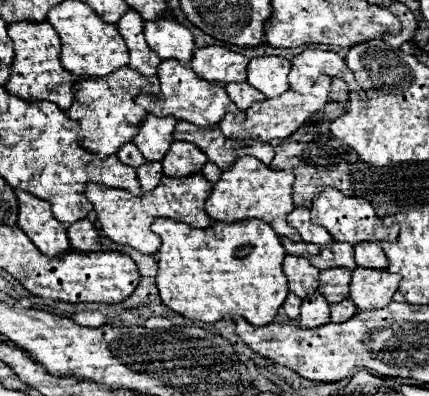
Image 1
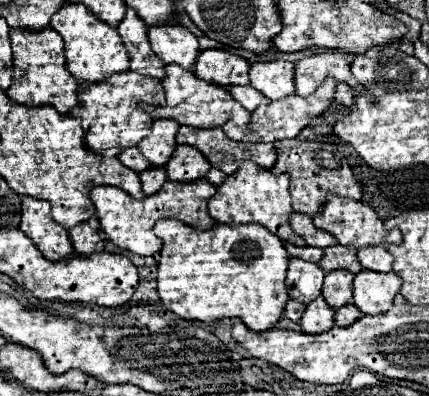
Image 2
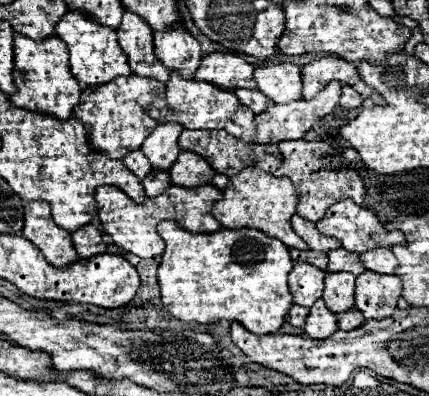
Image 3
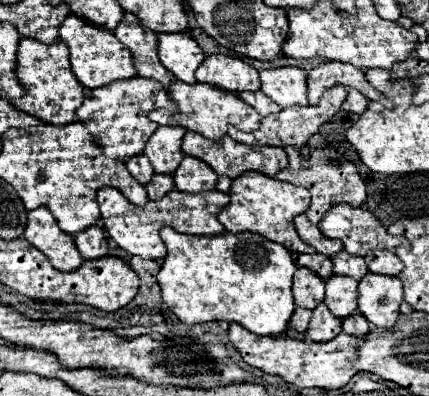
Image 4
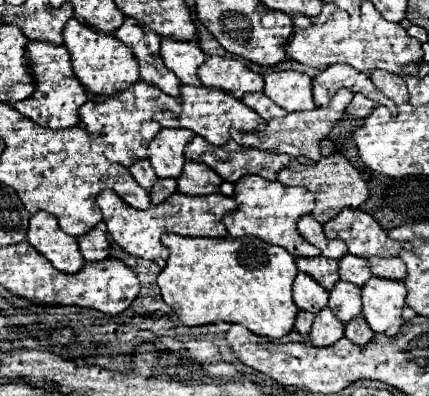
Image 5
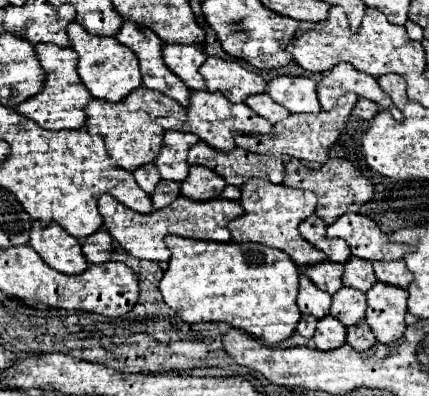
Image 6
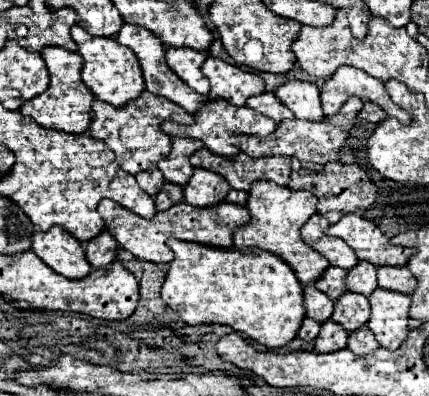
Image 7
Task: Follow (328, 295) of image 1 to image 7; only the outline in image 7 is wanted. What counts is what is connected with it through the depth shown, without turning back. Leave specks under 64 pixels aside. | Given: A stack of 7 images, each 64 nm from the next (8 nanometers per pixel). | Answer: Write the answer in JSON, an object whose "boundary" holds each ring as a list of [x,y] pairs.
{"boundary":[[[344,292],[340,300],[334,302],[332,320],[342,324],[348,332],[358,330],[362,324],[366,324],[370,318],[370,304],[366,296],[360,296],[356,292]]]}

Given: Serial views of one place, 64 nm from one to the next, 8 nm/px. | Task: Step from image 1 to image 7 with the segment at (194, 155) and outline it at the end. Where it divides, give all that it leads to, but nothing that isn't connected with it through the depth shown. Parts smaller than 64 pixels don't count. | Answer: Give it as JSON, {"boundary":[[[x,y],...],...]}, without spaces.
{"boundary":[[[194,168],[188,184],[184,186],[184,200],[192,206],[212,206],[226,198],[230,186],[216,172]]]}

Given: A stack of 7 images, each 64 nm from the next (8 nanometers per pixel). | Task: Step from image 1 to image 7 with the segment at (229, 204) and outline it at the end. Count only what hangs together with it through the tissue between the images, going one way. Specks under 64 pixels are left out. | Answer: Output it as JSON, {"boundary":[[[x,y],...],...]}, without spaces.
{"boundary":[[[258,180],[248,190],[246,208],[250,212],[250,222],[236,228],[234,246],[238,250],[256,246],[256,248],[268,250],[272,254],[278,254],[284,260],[288,260],[290,268],[296,272],[296,276],[302,284],[312,284],[330,266],[328,260],[324,260],[316,250],[308,248],[308,244],[304,244],[304,240],[300,236],[302,224],[316,212],[316,202],[318,200],[312,192],[296,192],[286,186],[268,182],[268,180]]]}

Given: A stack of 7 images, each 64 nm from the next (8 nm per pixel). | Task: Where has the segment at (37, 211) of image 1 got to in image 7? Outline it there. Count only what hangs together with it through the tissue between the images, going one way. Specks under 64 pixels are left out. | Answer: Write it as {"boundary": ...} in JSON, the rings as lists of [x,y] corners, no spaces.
{"boundary":[[[52,226],[48,232],[34,232],[32,250],[54,272],[66,278],[84,278],[92,272],[92,266],[84,256],[82,242],[60,226]]]}

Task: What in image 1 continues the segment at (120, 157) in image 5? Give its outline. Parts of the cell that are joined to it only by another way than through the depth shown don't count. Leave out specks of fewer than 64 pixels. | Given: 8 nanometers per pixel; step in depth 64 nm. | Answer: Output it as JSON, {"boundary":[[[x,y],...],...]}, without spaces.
{"boundary":[[[124,66],[112,72],[112,76],[104,76],[104,80],[80,80],[74,92],[74,102],[66,110],[66,114],[80,124],[78,144],[82,144],[88,152],[94,152],[98,156],[110,156],[116,154],[126,142],[132,142],[134,134],[138,132],[138,124],[146,116],[144,108],[134,102],[134,98],[140,92],[158,94],[158,76],[142,76],[130,66]]]}

